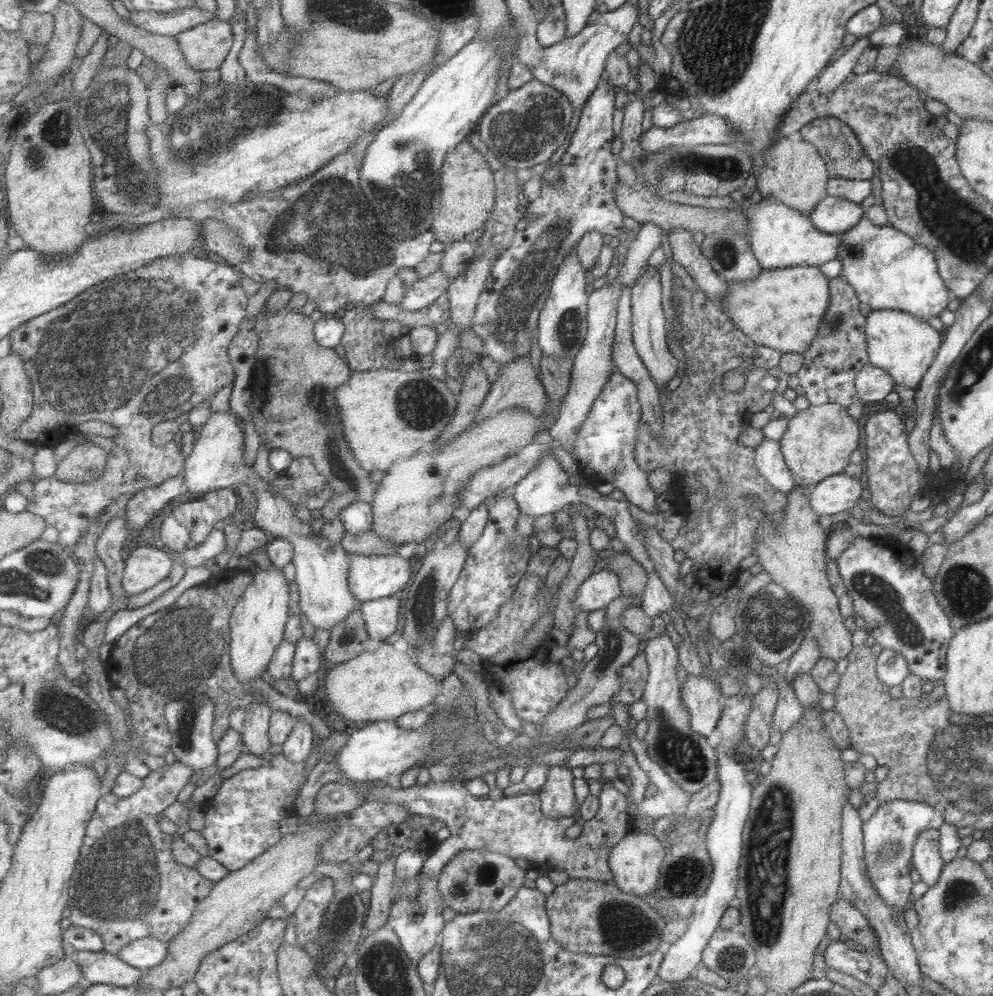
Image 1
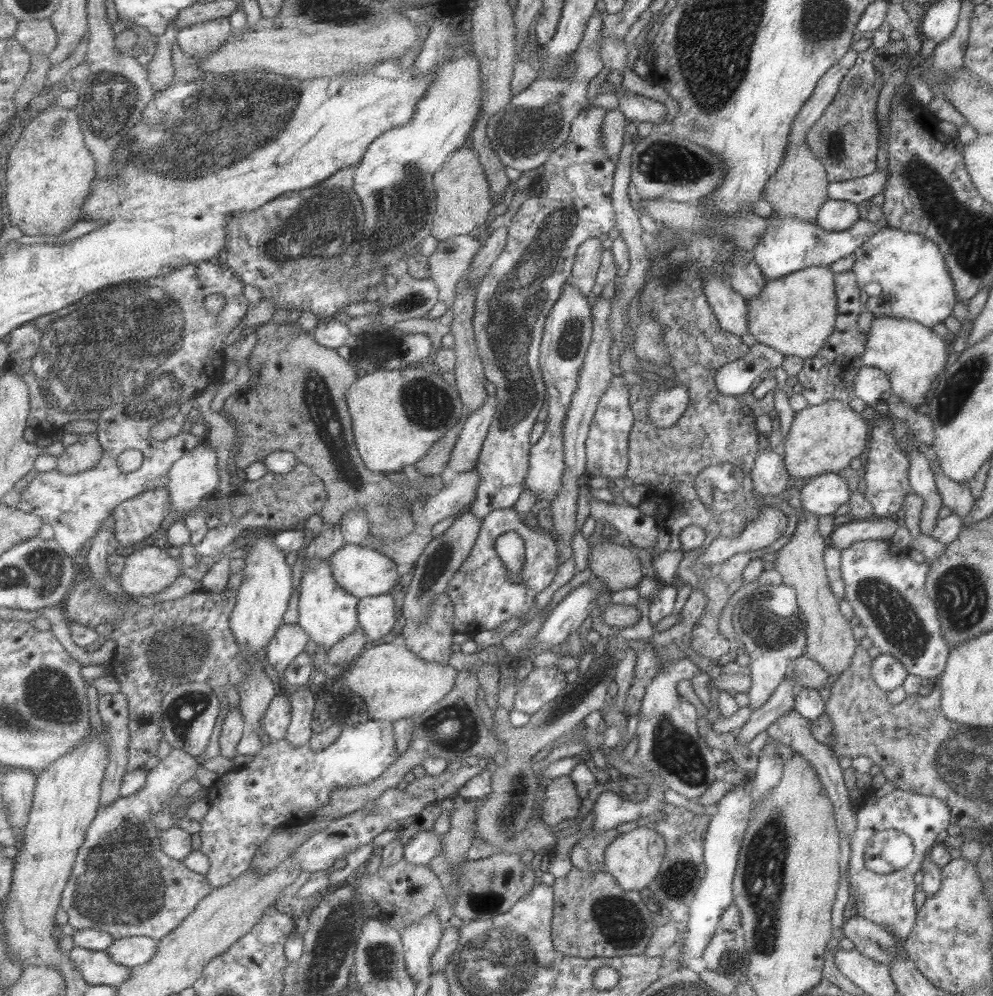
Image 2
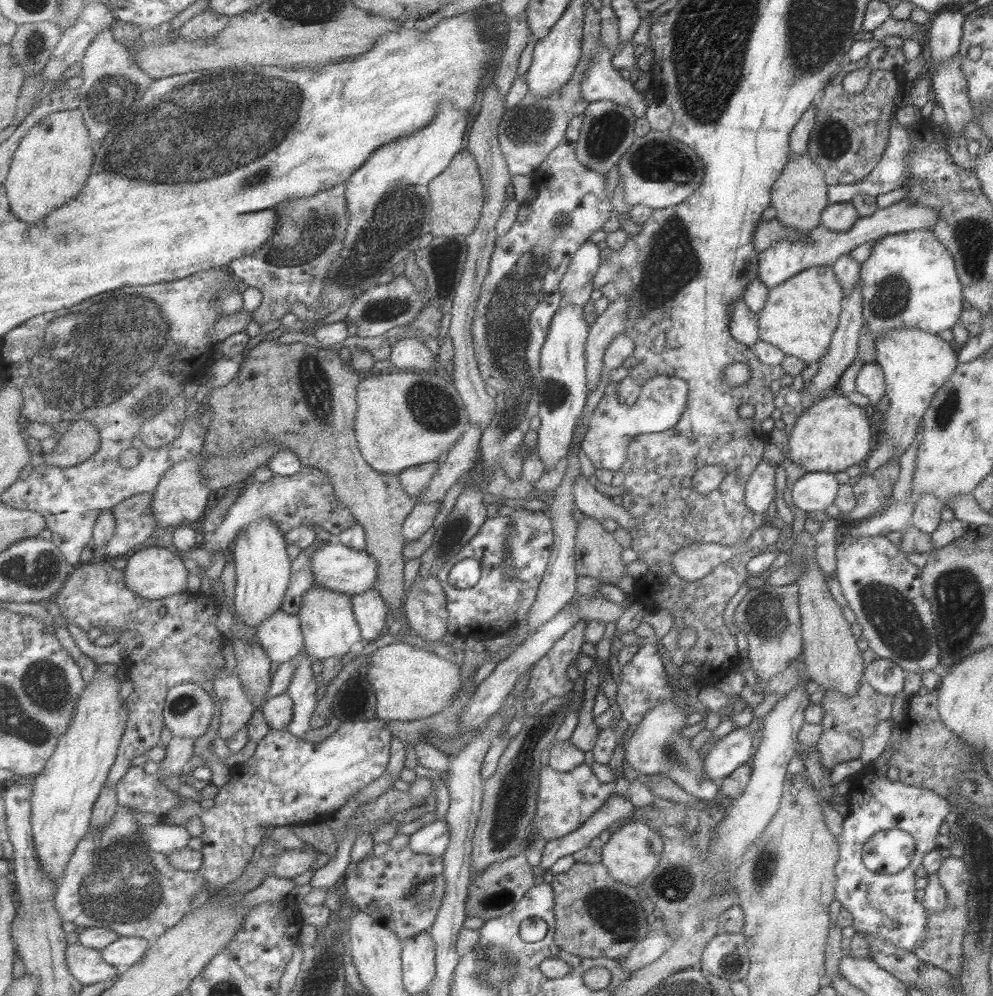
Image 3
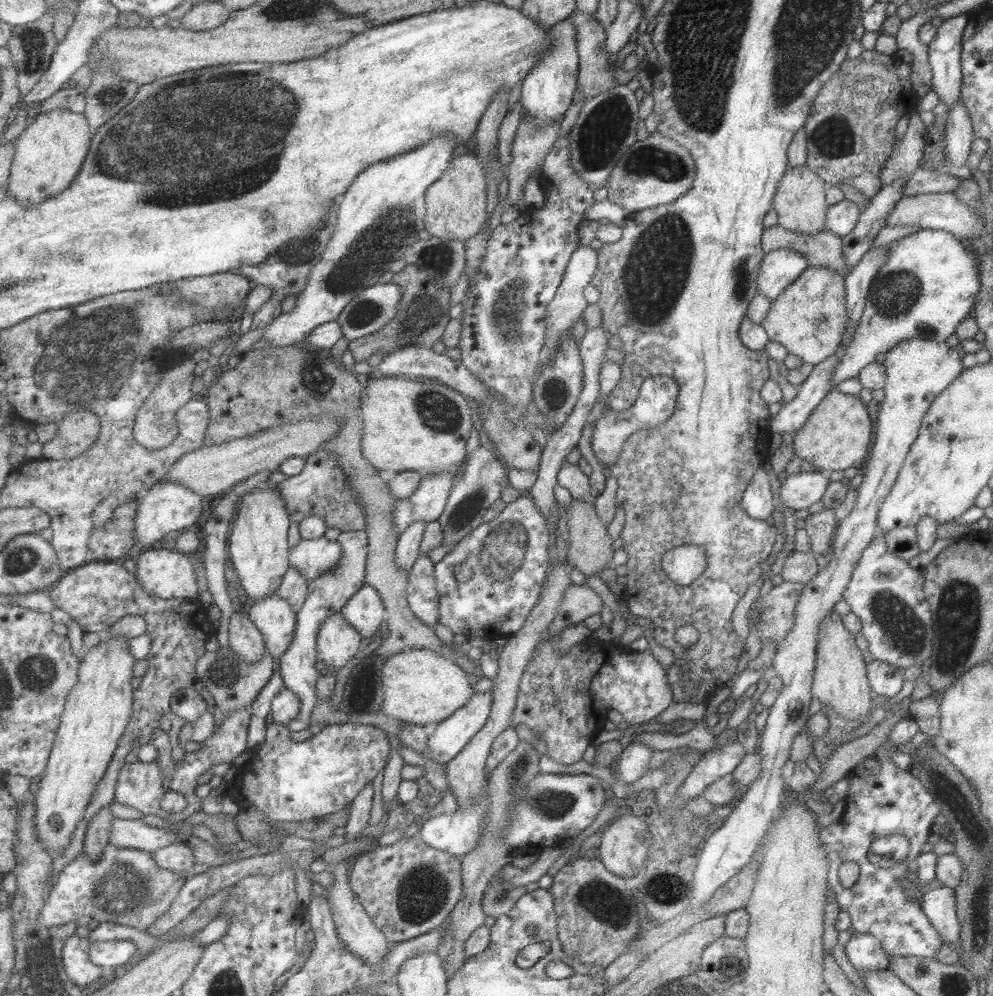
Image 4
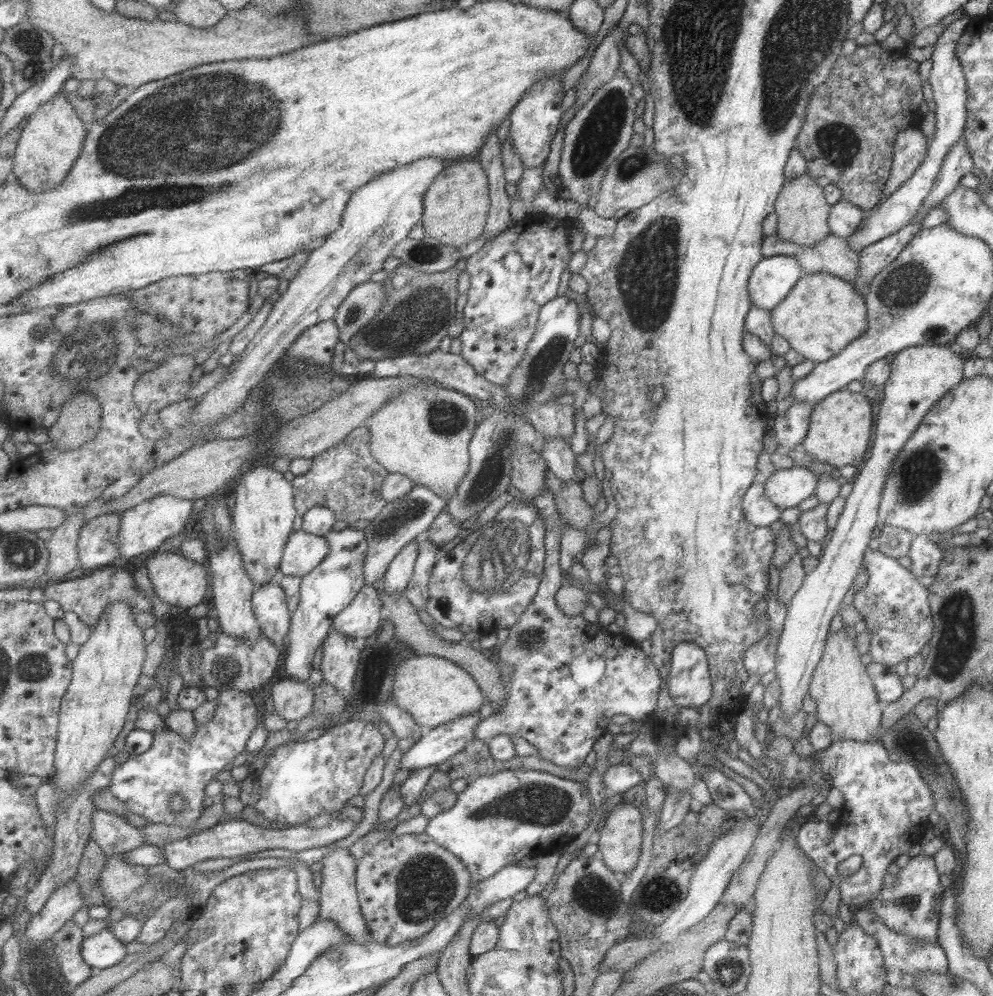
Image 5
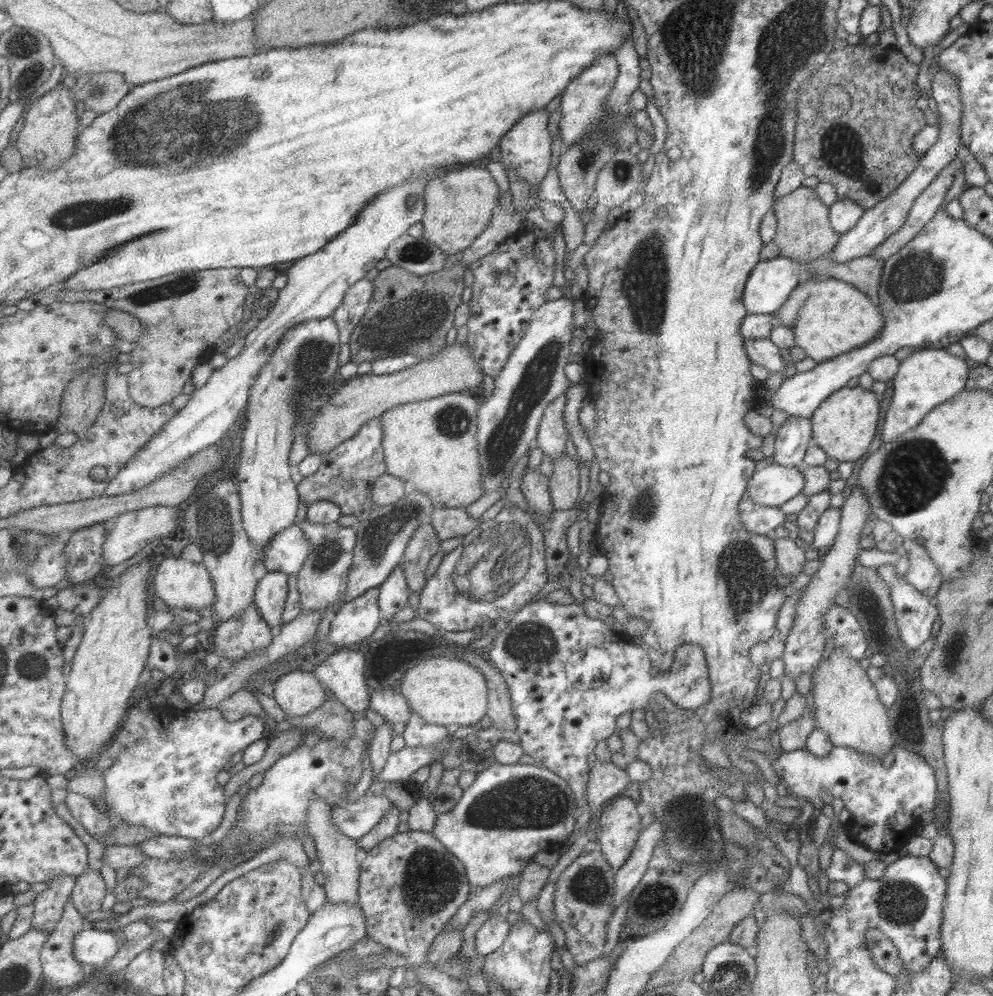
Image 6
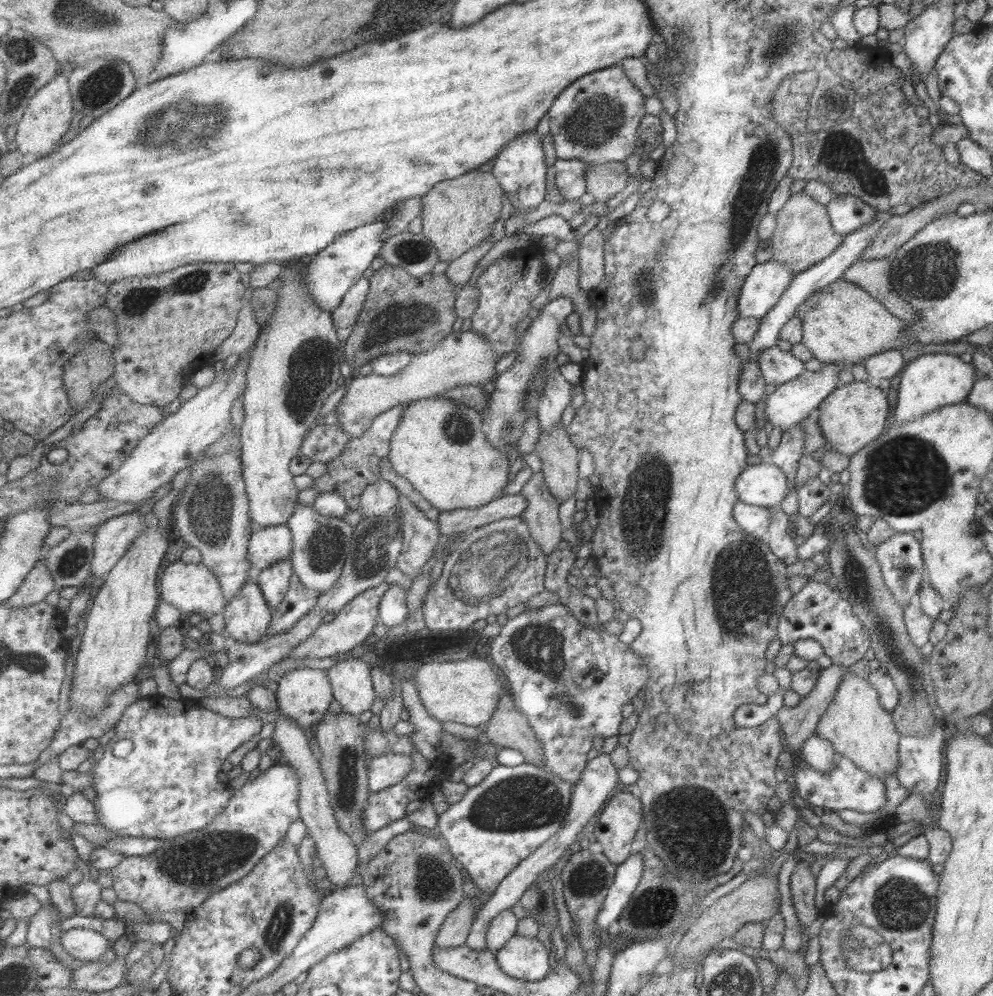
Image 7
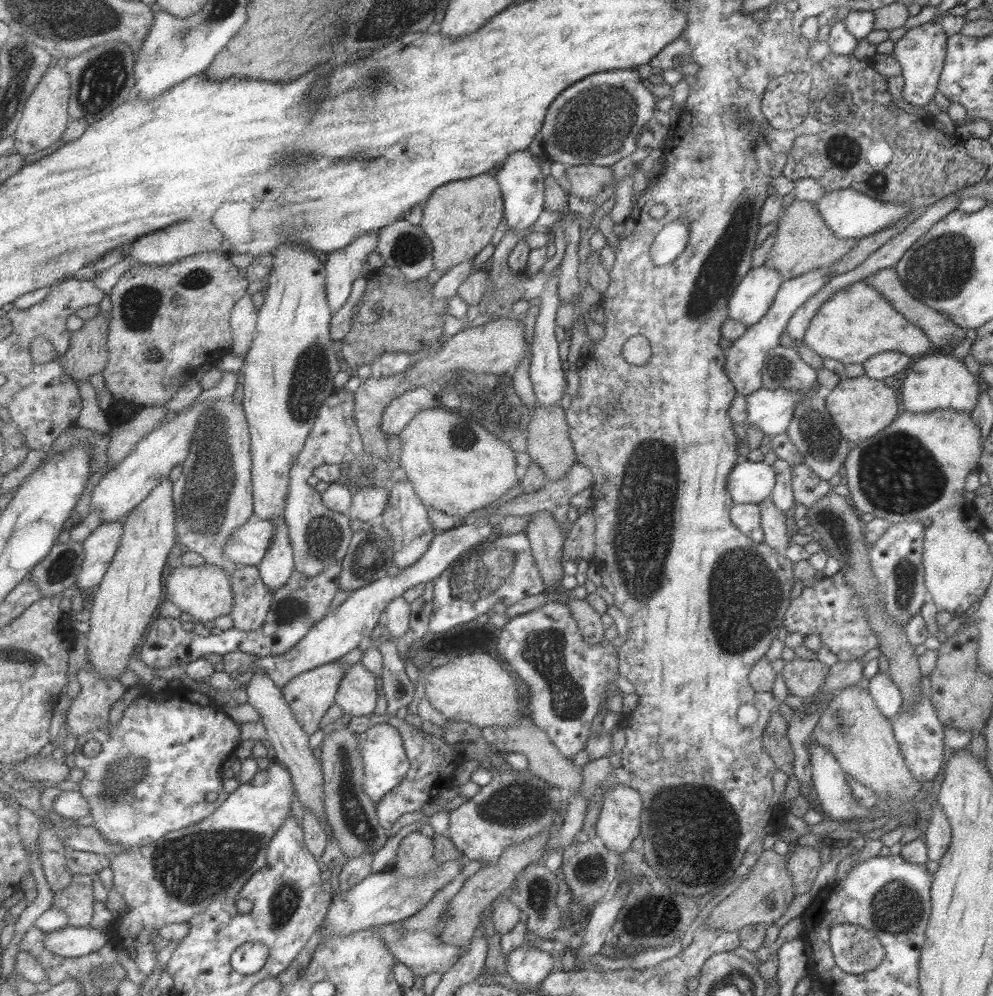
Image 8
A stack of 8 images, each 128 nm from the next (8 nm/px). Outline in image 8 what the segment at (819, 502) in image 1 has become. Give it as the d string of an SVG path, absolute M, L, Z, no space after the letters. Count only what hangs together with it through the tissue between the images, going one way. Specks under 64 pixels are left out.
M740 459L727 475L726 489L733 503L758 504L770 498L775 471L764 461Z

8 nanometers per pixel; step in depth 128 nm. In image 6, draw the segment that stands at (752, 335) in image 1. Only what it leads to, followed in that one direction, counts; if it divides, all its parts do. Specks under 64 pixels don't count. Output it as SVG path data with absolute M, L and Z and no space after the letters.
M827 276L801 281L773 315L776 323L786 326L793 332L794 346L802 349L805 355L816 363L865 346L873 337L876 337L876 334L879 334L884 321L881 313L866 294L851 286L850 283Z

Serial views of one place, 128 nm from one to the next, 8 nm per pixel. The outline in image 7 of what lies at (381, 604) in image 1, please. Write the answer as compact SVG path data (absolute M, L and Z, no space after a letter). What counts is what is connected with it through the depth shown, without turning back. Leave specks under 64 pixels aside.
M383 583L363 592L363 594L359 594L341 612L336 614L336 617L330 623L324 623L311 637L302 642L288 658L299 661L306 658L336 657L338 654L343 654L343 652L351 652L359 644L365 644L370 641L376 630L377 623L380 622L380 603L389 589L390 586L387 583Z

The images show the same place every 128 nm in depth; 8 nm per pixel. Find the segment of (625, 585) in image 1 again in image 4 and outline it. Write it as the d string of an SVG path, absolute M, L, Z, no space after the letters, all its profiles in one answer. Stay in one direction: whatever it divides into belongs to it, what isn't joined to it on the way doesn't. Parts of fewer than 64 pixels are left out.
M573 498L569 507L567 507L569 528L569 546L568 549L568 565L574 566L584 576L597 576L601 570L605 569L609 564L612 564L612 556L614 550L611 549L613 535L610 535L610 530L606 528L606 523L602 523L595 515L593 503L587 504L584 500Z

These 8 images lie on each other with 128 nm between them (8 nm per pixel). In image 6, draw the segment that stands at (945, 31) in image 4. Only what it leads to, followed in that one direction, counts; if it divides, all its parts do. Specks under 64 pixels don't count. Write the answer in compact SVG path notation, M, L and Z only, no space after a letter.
M940 68L936 71L930 80L931 97L936 103L938 115L936 126L939 127L939 136L937 136L936 142L929 146L929 149L918 160L907 178L887 198L873 206L872 209L865 210L864 214L858 218L857 223L853 225L853 228L839 236L830 253L834 263L847 262L852 258L871 255L876 246L879 246L891 233L901 228L901 225L907 219L913 200L957 154L963 106L959 100L959 92L955 88L955 78Z

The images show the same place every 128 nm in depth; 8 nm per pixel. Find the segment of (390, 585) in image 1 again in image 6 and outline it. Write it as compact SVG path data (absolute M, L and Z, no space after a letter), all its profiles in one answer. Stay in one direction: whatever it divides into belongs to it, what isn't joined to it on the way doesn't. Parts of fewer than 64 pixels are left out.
M298 523L282 530L265 551L264 568L267 572L285 572L291 576L301 573L313 553L303 527Z

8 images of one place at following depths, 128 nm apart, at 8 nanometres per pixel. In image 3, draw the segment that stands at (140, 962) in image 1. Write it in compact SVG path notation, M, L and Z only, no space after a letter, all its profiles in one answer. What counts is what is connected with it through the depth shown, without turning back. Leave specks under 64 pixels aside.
M120 936L119 940L101 950L103 958L116 967L133 966L142 961L152 942L141 937Z

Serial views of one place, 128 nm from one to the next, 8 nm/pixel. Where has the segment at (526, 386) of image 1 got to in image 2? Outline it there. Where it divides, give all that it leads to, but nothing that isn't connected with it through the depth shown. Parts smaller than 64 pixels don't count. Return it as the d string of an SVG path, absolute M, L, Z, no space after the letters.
M497 394L490 396L487 402L475 412L472 412L466 420L449 462L449 467L454 469L455 472L469 472L478 466L478 460L484 442L489 436L488 431L493 424L499 403Z

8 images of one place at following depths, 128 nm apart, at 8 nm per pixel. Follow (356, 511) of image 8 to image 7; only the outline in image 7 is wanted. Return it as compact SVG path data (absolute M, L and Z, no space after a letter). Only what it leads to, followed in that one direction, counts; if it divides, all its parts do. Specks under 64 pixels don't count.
M381 477L362 494L359 511L363 517L386 515L398 508L402 495L390 480Z

